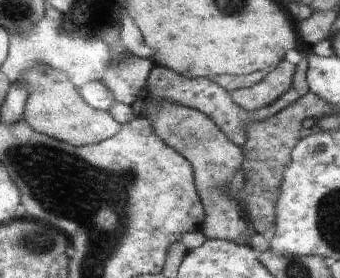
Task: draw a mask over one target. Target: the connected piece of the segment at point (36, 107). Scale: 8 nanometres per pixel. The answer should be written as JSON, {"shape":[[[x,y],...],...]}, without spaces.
{"shape":[[[35,64],[21,71],[18,81],[27,90],[24,121],[35,132],[81,147],[107,140],[121,130],[121,124],[108,111],[100,111],[89,106],[79,96],[77,86],[73,86],[73,82],[63,72],[57,72],[46,65]]]}

